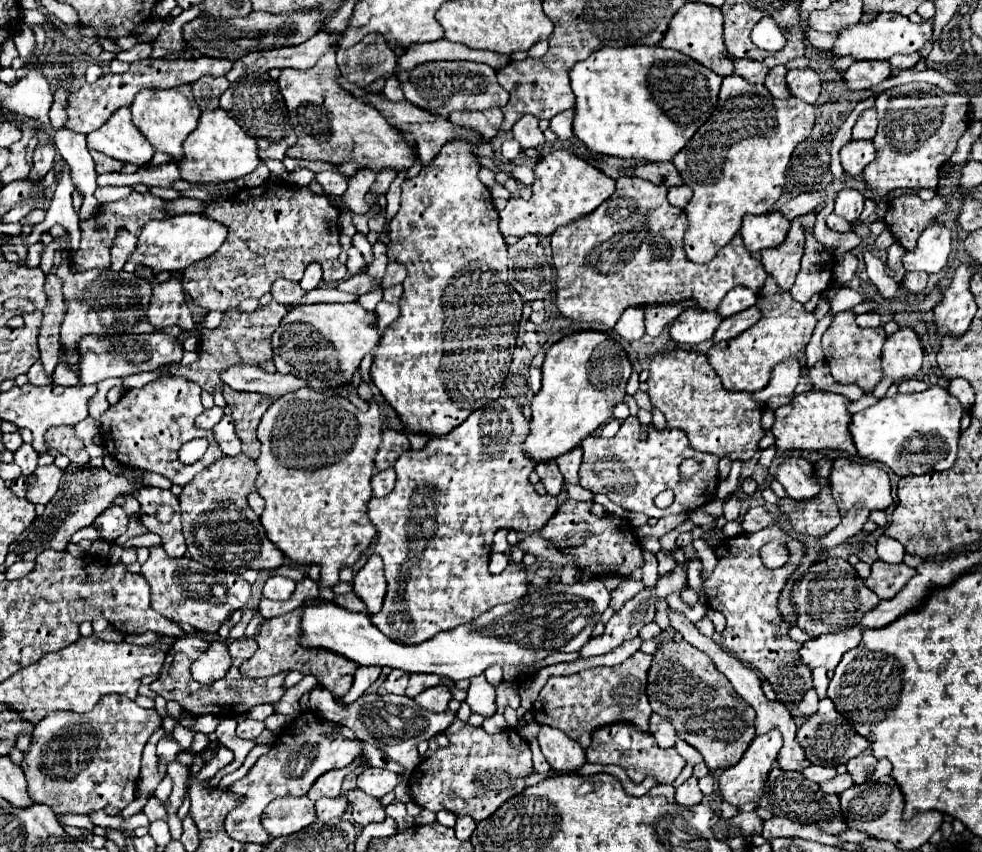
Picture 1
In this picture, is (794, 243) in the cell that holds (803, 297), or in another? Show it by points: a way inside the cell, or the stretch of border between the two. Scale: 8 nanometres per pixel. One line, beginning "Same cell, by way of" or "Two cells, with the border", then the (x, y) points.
Two cells, with the border (790, 292), (800, 272), (805, 247), (805, 233), (800, 225), (800, 217)

